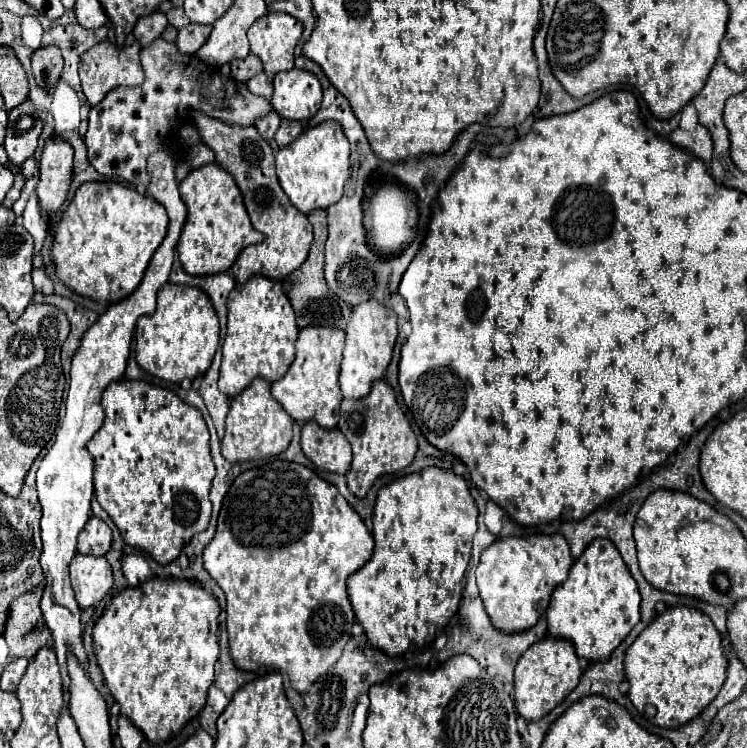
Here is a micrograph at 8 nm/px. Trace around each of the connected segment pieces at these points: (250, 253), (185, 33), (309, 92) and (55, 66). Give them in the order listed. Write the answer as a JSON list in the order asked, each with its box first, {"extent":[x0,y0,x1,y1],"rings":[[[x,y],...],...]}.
[{"extent":[193,114,313,284],"rings":[[[195,114],[193,122],[201,134],[201,140],[215,152],[217,164],[227,170],[245,200],[245,206],[249,206],[249,218],[255,230],[263,232],[263,240],[259,244],[251,244],[243,248],[243,252],[237,256],[235,264],[231,266],[231,272],[239,284],[247,282],[251,276],[267,276],[271,280],[283,280],[283,276],[295,272],[307,258],[309,246],[313,240],[313,230],[303,212],[299,212],[285,196],[285,192],[279,186],[275,164],[273,164],[273,148],[267,140],[261,138],[257,128],[235,128],[229,124],[223,124],[221,120]]]},{"extent":[177,24,211,54],"rings":[[[189,24],[185,28],[179,30],[179,36],[177,36],[177,46],[181,52],[185,54],[195,54],[209,38],[209,32],[211,32],[211,26],[201,26],[201,24]]]},{"extent":[271,68,323,120],"rings":[[[293,68],[293,70],[287,70],[287,72],[279,72],[273,78],[271,106],[281,118],[287,118],[287,120],[309,120],[319,110],[321,98],[323,98],[323,90],[319,88],[319,80],[307,70]]]},{"extent":[31,46,63,88],"rings":[[[55,46],[39,48],[33,52],[31,62],[33,62],[33,76],[35,76],[37,86],[51,88],[57,84],[63,70],[63,56],[59,48]]]}]

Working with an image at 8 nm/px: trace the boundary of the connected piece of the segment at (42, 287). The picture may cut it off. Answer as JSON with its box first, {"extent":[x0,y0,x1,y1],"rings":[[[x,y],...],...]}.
{"extent":[33,266,53,294],"rings":[[[39,266],[39,268],[33,268],[33,286],[43,292],[43,294],[51,294],[53,292],[53,280],[47,276],[47,270],[45,266]]]}

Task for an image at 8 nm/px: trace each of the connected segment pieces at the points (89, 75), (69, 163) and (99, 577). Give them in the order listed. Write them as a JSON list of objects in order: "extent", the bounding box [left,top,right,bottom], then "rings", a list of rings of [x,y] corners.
[{"extent":[79,40,143,106],"rings":[[[103,40],[97,46],[93,46],[81,54],[79,78],[81,78],[81,88],[83,88],[87,102],[91,106],[97,106],[99,100],[103,100],[105,94],[117,86],[139,86],[139,84],[143,84],[143,68],[141,68],[141,60],[139,60],[139,50],[141,50],[139,42],[133,42],[131,46],[125,46],[119,50],[109,40]]]},{"extent":[37,138,73,218],"rings":[[[49,138],[41,154],[37,198],[43,218],[51,218],[67,200],[73,178],[73,152],[65,140]]]},{"extent":[71,554,113,608],"rings":[[[75,554],[71,566],[71,586],[81,608],[97,604],[113,586],[113,572],[105,556]]]}]

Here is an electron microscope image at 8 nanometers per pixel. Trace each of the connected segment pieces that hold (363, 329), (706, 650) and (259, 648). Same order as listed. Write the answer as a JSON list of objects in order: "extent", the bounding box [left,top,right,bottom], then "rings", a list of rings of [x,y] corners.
[{"extent":[339,298,397,400],"rings":[[[371,298],[353,308],[351,320],[349,320],[345,332],[347,332],[347,342],[345,342],[345,350],[343,350],[339,384],[343,390],[343,398],[361,400],[369,394],[373,382],[383,378],[383,374],[391,362],[393,346],[397,340],[397,316],[391,308],[379,304],[377,300]]]},{"extent":[625,606,727,728],"rings":[[[673,606],[667,608],[663,614],[655,616],[655,620],[637,636],[637,640],[627,650],[625,676],[629,682],[629,698],[639,712],[643,712],[647,704],[655,706],[657,708],[655,724],[661,728],[683,726],[691,718],[697,718],[703,712],[703,708],[719,694],[727,676],[725,672],[727,672],[727,658],[723,656],[721,636],[717,628],[713,626],[707,614],[687,606]]]},{"extent":[203,460,375,694],"rings":[[[275,460],[265,466],[251,468],[251,470],[245,470],[243,474],[239,474],[235,484],[229,488],[229,492],[223,500],[223,510],[219,512],[219,520],[217,520],[217,534],[207,544],[205,554],[203,554],[205,570],[211,574],[211,578],[221,586],[221,590],[227,596],[227,632],[229,632],[231,658],[233,658],[235,666],[239,670],[257,670],[259,666],[281,668],[289,674],[291,686],[297,692],[301,692],[301,694],[307,692],[317,682],[317,678],[321,674],[325,674],[339,660],[345,644],[351,638],[351,626],[355,622],[355,614],[353,614],[351,602],[347,598],[345,582],[353,572],[357,572],[371,558],[373,546],[375,546],[375,540],[373,540],[371,532],[367,530],[367,526],[363,524],[363,520],[359,518],[359,514],[347,504],[347,500],[343,500],[343,496],[339,496],[339,492],[335,492],[333,484],[319,478],[313,470],[309,470],[301,464],[295,464],[295,462]]]}]

